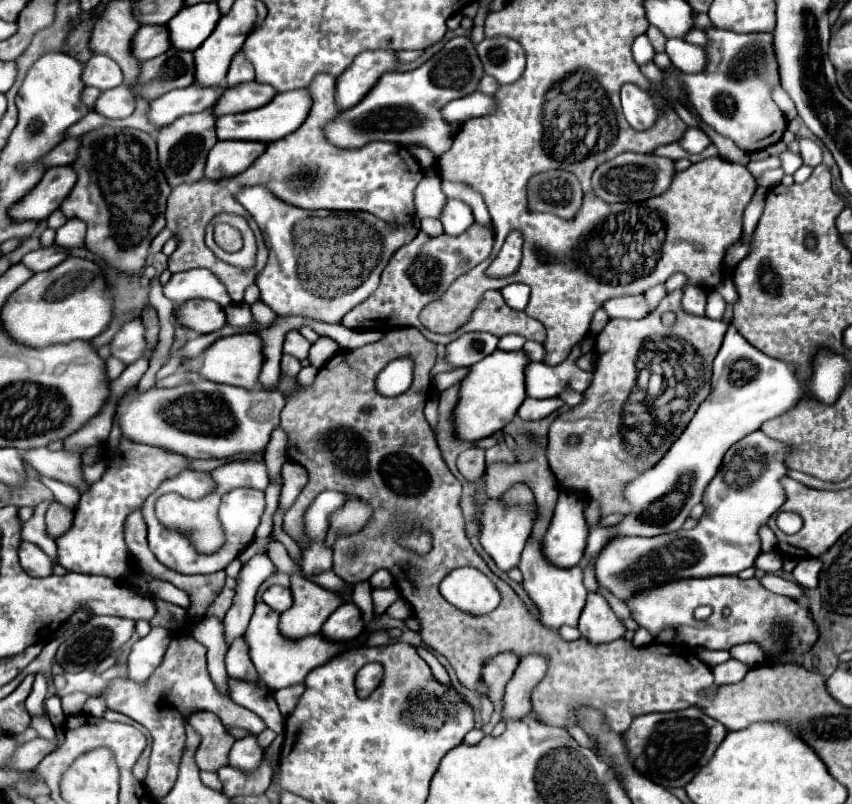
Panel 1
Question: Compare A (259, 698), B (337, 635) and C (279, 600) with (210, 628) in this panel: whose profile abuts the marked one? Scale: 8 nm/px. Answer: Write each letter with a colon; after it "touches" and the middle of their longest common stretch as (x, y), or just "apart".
A: touches (228, 688)
B: apart
C: apart

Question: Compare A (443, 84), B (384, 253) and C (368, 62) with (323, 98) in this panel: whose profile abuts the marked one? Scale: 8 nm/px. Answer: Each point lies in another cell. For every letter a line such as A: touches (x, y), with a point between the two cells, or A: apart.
A: touches (357, 147)
B: touches (324, 209)
C: touches (334, 95)

